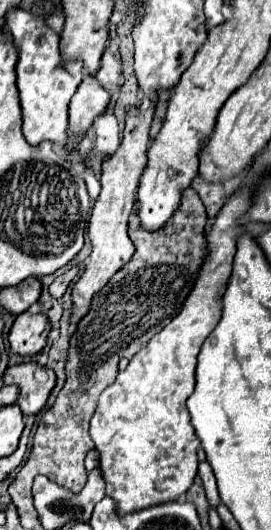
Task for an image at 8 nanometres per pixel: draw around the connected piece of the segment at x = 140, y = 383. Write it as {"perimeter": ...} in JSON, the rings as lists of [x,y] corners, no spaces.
{"perimeter":[[[241,187],[237,189],[221,213],[215,219],[215,225],[211,233],[207,235],[207,257],[199,271],[199,279],[187,297],[181,313],[159,333],[155,335],[145,349],[141,349],[129,363],[125,371],[119,371],[115,383],[111,383],[99,397],[95,415],[91,419],[89,435],[95,441],[95,447],[101,455],[101,471],[103,479],[107,483],[107,495],[117,503],[119,513],[133,513],[151,505],[167,503],[173,499],[179,499],[187,489],[191,487],[195,475],[197,475],[197,447],[199,439],[191,427],[191,417],[185,407],[187,397],[193,393],[195,383],[195,365],[197,365],[197,353],[207,339],[207,335],[215,329],[219,315],[221,315],[221,291],[227,285],[227,279],[231,275],[231,263],[235,255],[235,243],[239,231],[237,219],[249,209],[251,203],[251,191],[253,187]]]}

